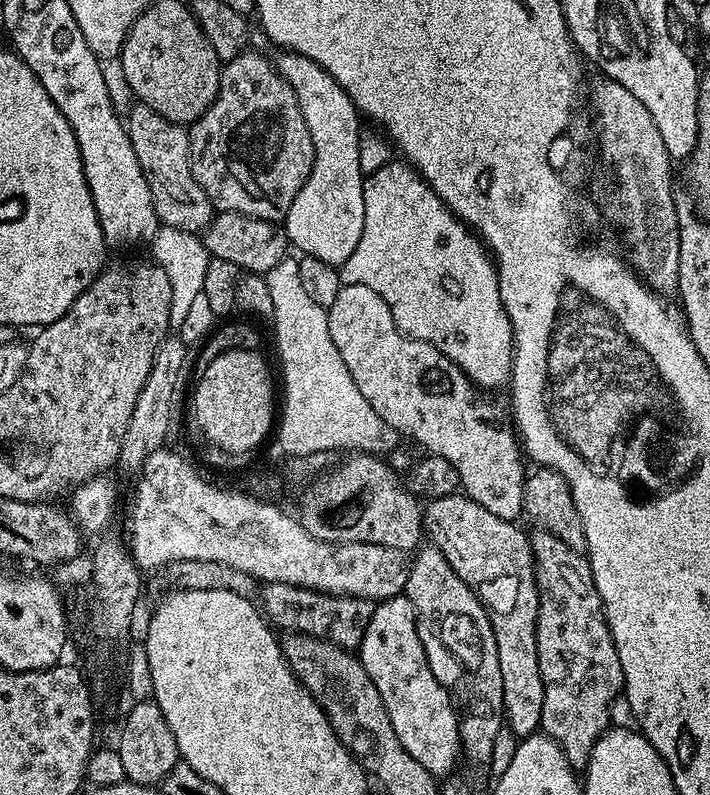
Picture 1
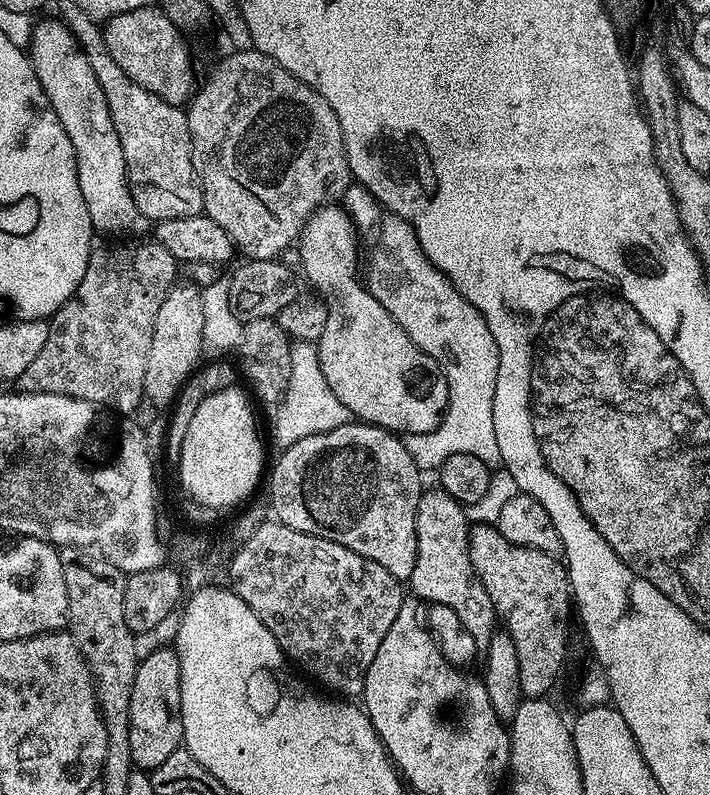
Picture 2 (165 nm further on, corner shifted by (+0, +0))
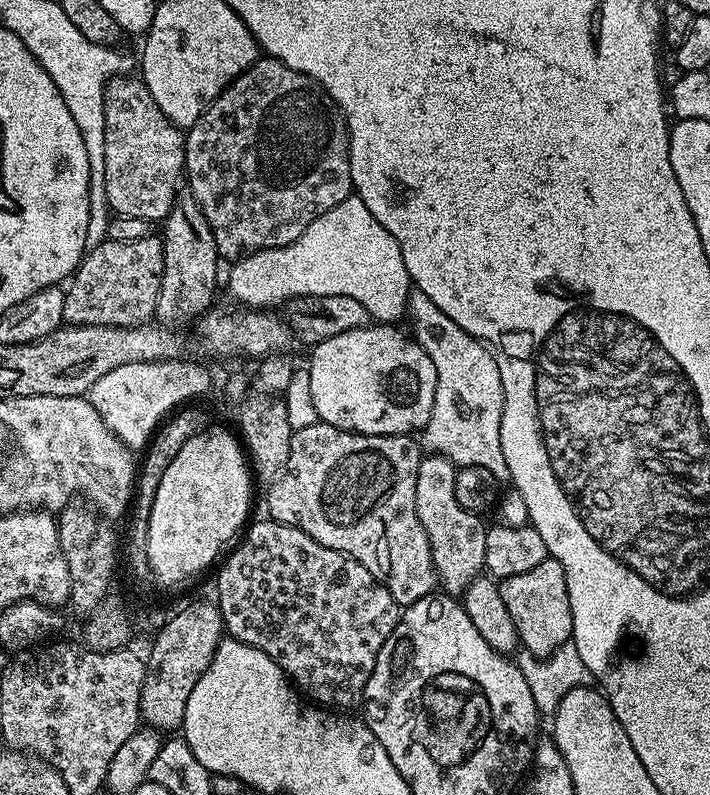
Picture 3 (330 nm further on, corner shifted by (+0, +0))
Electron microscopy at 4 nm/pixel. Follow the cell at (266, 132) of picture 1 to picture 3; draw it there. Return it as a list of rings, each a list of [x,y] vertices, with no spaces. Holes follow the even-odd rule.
[[[271,58],[257,59],[256,63],[250,65],[238,79],[233,80],[223,92],[219,93],[214,103],[198,118],[198,122],[194,122],[194,126],[187,129],[184,138],[184,170],[187,187],[198,202],[198,206],[202,206],[206,222],[210,222],[217,253],[233,262],[249,252],[286,247],[304,233],[306,226],[310,226],[310,222],[314,222],[316,216],[321,216],[326,210],[338,206],[338,202],[342,202],[354,192],[348,157],[348,126],[340,113],[340,107],[315,80],[311,80],[298,70],[290,70],[282,61]]]

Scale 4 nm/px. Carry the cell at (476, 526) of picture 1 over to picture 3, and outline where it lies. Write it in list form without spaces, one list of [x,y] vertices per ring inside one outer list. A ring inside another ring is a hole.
[[[549,558],[538,562],[534,570],[526,570],[526,574],[514,574],[499,581],[499,585],[502,602],[506,602],[510,618],[514,618],[521,645],[531,656],[549,656],[555,648],[571,641],[570,594],[566,590],[566,574],[557,560]]]

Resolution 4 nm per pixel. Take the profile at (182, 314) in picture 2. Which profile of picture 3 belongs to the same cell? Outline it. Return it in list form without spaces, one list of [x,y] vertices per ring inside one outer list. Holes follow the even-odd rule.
[[[188,190],[177,195],[170,214],[162,222],[162,228],[164,269],[155,319],[168,326],[188,326],[213,307],[212,299],[218,295],[214,282],[214,266],[218,255],[214,234],[210,230],[210,222],[206,222],[206,214],[202,214],[202,206],[198,206]]]

